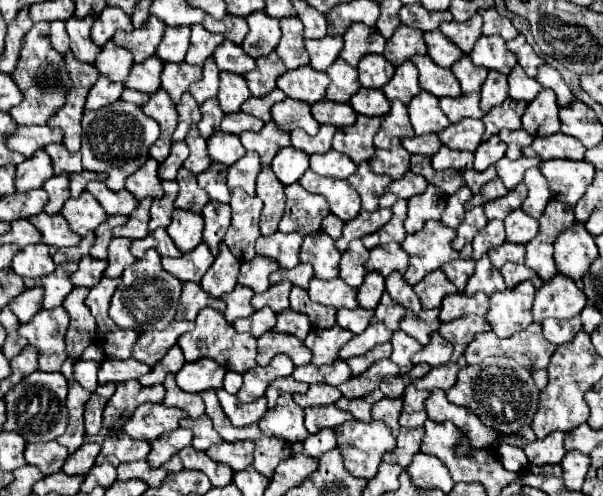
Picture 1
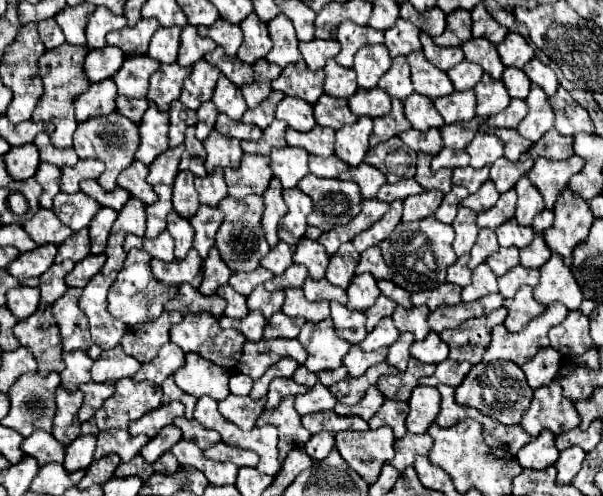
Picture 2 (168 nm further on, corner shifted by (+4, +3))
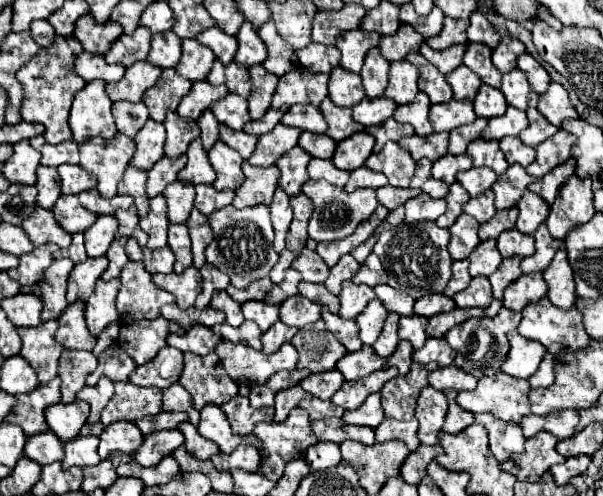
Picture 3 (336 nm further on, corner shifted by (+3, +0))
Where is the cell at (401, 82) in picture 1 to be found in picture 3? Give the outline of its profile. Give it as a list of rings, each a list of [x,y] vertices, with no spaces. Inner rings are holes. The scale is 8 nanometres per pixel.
[[[398,61],[390,65],[390,79],[384,97],[396,101],[398,105],[410,103],[418,93],[418,69],[408,61]]]

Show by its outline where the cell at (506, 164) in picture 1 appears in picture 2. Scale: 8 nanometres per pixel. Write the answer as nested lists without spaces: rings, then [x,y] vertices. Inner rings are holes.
[[[499,158],[491,166],[491,180],[495,182],[497,190],[503,194],[503,192],[507,192],[509,188],[515,186],[517,178],[527,174],[531,164],[533,164],[531,160],[527,160],[527,162],[509,162],[507,158]]]

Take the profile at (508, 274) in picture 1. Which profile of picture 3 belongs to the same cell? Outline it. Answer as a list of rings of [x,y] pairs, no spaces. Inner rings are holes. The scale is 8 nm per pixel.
[[[542,273],[522,275],[514,285],[504,291],[504,307],[512,311],[522,311],[526,305],[536,303],[538,299],[548,295],[548,285]]]

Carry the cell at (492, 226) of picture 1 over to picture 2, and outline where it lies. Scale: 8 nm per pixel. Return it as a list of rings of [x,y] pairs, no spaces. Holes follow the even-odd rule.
[[[481,228],[479,230],[479,238],[475,242],[475,246],[471,248],[471,260],[469,260],[469,268],[473,270],[475,266],[479,266],[481,262],[485,262],[485,258],[493,252],[499,250],[499,244],[497,244],[497,236],[495,236],[495,230],[489,230],[489,228]]]

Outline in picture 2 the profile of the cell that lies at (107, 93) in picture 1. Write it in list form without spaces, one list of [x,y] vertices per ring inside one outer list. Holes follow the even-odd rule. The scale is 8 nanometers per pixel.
[[[111,78],[105,82],[91,84],[91,88],[85,94],[77,96],[77,100],[75,100],[77,122],[85,122],[93,116],[113,112],[115,98],[117,98],[117,88],[115,88],[115,82]]]

